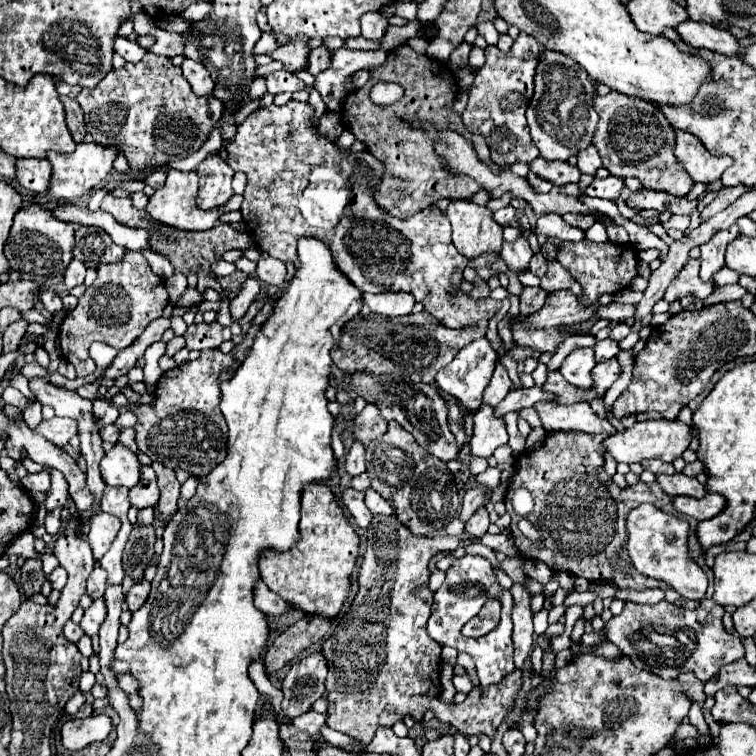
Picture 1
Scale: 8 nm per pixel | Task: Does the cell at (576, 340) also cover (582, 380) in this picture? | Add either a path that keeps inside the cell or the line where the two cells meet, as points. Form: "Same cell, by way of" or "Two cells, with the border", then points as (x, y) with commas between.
Two cells, with the border (559, 369), (564, 359), (576, 347), (594, 348)

